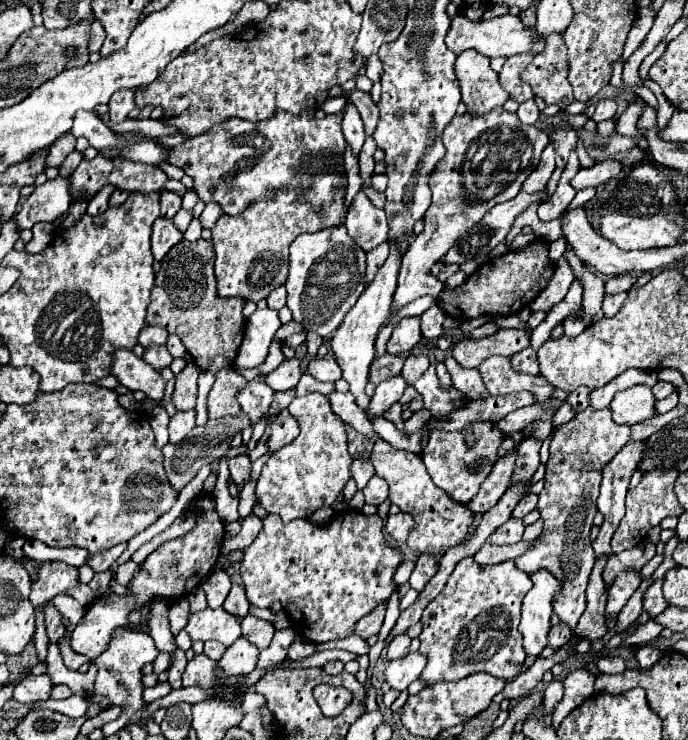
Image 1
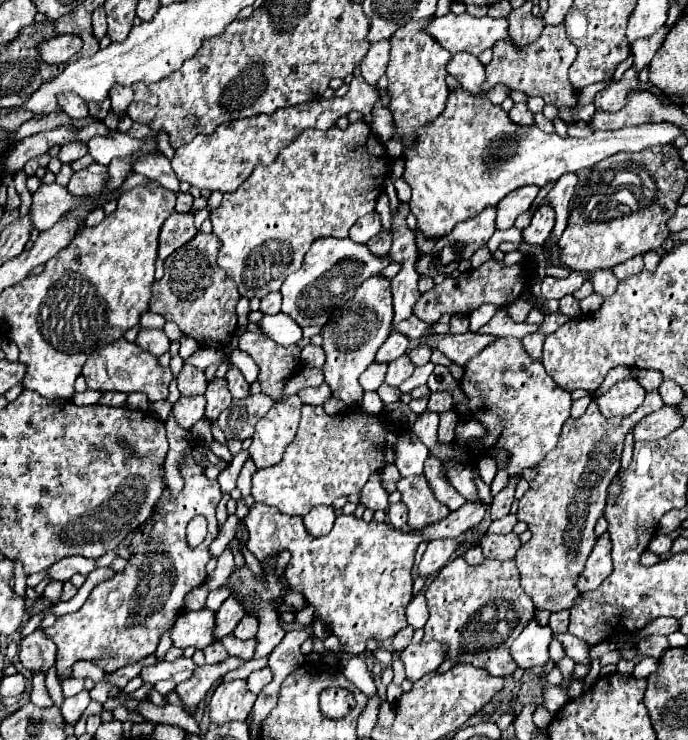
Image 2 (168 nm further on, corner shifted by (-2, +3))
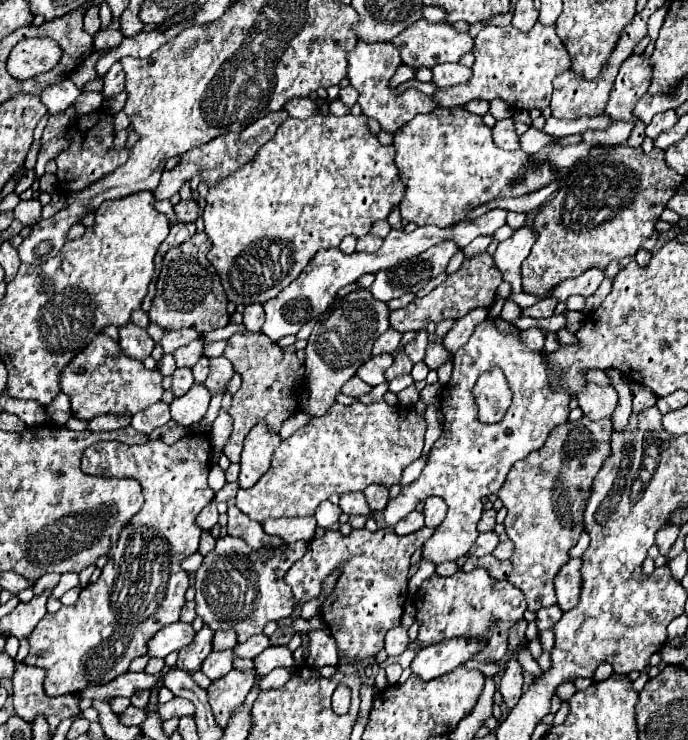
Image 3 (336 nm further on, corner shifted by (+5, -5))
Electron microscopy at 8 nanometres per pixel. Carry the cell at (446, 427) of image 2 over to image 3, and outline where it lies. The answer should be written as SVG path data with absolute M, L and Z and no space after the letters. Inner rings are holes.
M420 457L420 459L416 459L410 467L406 467L406 471L404 471L404 475L402 475L402 487L404 487L406 483L412 483L412 481L422 473L424 465L426 465L426 457Z

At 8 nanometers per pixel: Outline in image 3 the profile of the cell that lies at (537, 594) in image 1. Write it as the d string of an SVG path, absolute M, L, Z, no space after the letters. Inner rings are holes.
M518 649L514 653L514 657L508 661L506 673L504 673L502 681L500 681L500 693L502 693L504 705L506 705L508 711L518 703L518 699L522 695L522 667L516 661L516 655L518 655Z

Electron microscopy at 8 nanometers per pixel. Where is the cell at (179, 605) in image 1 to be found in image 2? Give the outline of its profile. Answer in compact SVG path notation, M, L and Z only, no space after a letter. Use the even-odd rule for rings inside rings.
M173 626L161 637L159 641L155 651L158 661L162 661L164 659L165 653L172 647L172 640L170 638L172 628Z

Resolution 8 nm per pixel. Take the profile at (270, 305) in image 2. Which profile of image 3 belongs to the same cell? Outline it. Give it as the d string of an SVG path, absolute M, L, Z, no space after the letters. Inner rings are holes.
M252 303L252 305L246 305L244 307L244 327L248 329L248 331L260 331L260 327L262 327L262 323L264 323L264 309L262 309L262 305L260 303Z

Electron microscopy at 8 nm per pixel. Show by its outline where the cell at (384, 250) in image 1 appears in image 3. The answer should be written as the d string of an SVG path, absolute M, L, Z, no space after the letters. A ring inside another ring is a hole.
M368 233L368 235L364 235L364 237L360 237L356 241L356 251L358 253L374 253L374 251L380 249L380 245L382 245L382 239L372 235L372 233Z

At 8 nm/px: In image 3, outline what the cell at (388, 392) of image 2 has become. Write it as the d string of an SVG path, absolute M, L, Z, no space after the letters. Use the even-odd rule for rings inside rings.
M382 383L382 385L374 387L374 389L370 391L370 393L366 393L366 395L360 395L360 397L358 397L358 401L362 401L362 403L372 403L372 401L380 401L386 389L388 389L388 385L386 385L386 383Z

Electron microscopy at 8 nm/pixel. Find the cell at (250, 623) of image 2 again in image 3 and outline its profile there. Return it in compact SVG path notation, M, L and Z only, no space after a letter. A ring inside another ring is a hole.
M214 631L212 651L234 649L234 645L236 645L236 633L234 633L234 631Z

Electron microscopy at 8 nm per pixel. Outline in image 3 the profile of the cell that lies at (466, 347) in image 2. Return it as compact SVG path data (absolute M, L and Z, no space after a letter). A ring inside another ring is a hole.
M432 341L428 343L426 347L426 357L424 357L424 363L430 367L430 369L438 369L442 363L448 361L448 351L444 349L444 345L440 341Z

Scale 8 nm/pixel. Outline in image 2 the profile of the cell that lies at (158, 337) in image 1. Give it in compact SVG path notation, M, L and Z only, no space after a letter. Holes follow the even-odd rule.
M147 311L147 313L143 313L143 315L141 315L141 323L139 323L139 325L141 325L141 327L145 327L145 329L163 329L165 319L163 319L161 315L157 315L157 313Z

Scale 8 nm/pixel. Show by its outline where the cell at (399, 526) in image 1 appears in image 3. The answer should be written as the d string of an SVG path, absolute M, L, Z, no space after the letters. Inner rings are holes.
M490 319L476 325L476 329L470 335L468 343L462 345L454 353L452 363L454 363L452 377L450 377L448 385L442 389L442 395L440 395L440 405L442 405L442 413L444 413L444 431L438 437L438 441L434 443L420 477L416 481L412 481L410 485L402 487L400 494L392 499L384 510L385 523L390 527L394 527L402 517L406 517L414 509L414 505L420 503L420 499L428 499L428 497L444 499L444 503L448 505L446 519L440 523L440 527L436 527L436 533L430 537L430 543L426 543L424 555L422 555L422 557L430 559L436 565L444 563L444 561L456 561L456 559L460 559L468 553L468 549L472 547L472 543L478 537L476 523L478 523L480 513L482 513L482 497L498 493L498 489L502 487L502 483L504 483L504 479L510 471L510 467L516 461L530 455L532 451L540 449L544 445L548 433L556 425L566 423L568 413L570 413L570 409L568 409L568 403L570 403L568 391L556 391L556 389L548 387L548 359L546 359L546 353L544 351L528 351L520 343L518 335L500 331ZM492 367L500 367L504 371L508 385L514 389L514 401L512 401L506 417L500 423L484 425L476 419L476 405L474 405L472 385L476 383L476 377L482 371L488 371Z

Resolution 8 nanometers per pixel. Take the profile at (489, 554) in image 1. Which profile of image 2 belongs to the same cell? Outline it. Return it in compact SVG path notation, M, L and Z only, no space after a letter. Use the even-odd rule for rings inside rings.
M477 545L477 547L467 549L467 551L465 551L465 555L463 555L463 559L465 559L469 565L479 565L479 563L483 563L483 561L485 561L485 555L483 555L481 547Z

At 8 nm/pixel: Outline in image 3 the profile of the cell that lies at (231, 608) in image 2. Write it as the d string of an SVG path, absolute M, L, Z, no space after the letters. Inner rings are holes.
M208 625L202 627L202 631L196 633L194 641L184 647L180 653L178 653L178 661L176 661L176 669L184 669L188 673L194 673L200 669L202 661L210 655L212 651L212 629Z

